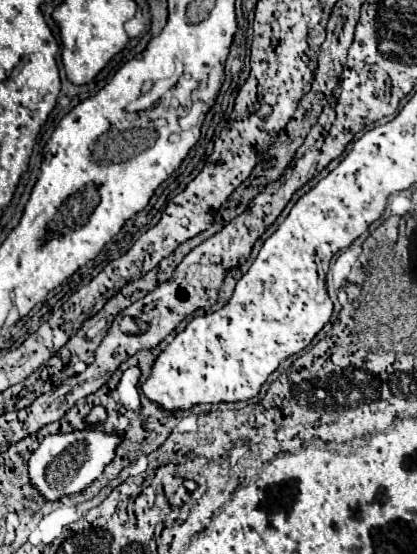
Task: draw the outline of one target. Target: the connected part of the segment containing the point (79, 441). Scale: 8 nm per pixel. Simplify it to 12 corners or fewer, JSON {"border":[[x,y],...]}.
{"border":[[120,434],[46,436],[28,460],[50,502],[82,492],[114,460]]}

